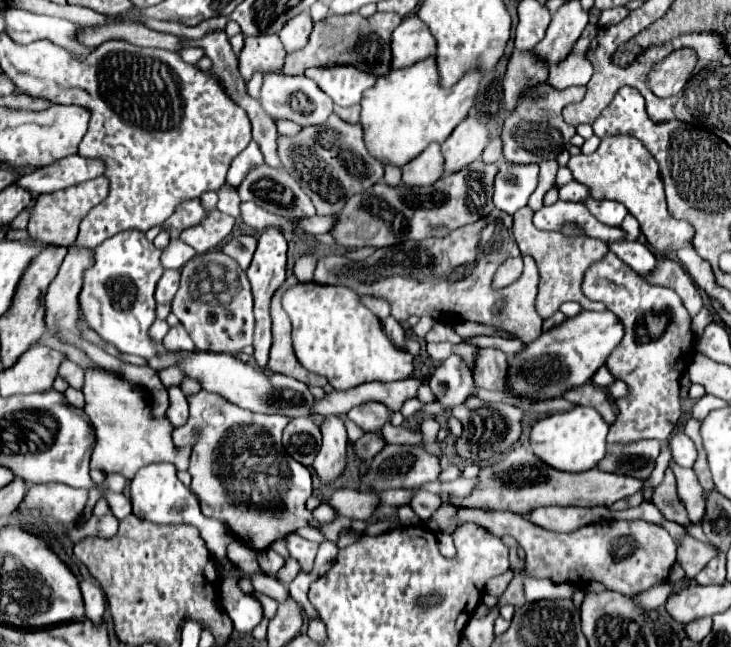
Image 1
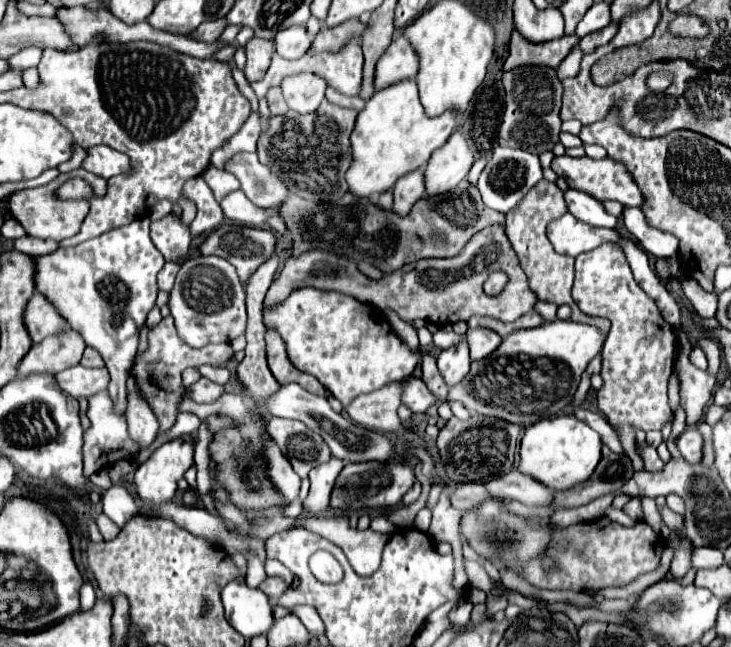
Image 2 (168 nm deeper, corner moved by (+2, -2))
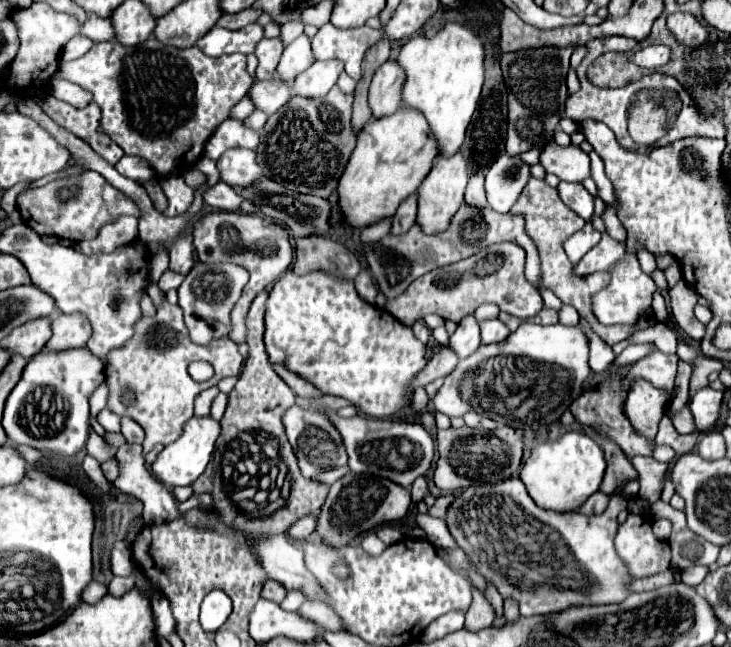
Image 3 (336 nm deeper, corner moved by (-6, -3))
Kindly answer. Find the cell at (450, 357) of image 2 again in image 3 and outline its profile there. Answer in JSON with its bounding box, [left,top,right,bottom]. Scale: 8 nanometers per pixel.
[450,314,480,360]

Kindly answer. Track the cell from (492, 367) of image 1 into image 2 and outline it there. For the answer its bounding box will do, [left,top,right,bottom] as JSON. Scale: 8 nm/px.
[468,327,502,361]

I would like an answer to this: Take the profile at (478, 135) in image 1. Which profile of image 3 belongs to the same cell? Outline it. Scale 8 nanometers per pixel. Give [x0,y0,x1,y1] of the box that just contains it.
[418,152,470,234]

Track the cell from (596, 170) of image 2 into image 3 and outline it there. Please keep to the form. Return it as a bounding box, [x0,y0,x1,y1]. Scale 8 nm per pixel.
[540,140,590,182]

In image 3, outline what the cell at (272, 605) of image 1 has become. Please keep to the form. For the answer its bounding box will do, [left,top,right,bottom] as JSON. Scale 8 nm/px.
[298,600,346,630]

